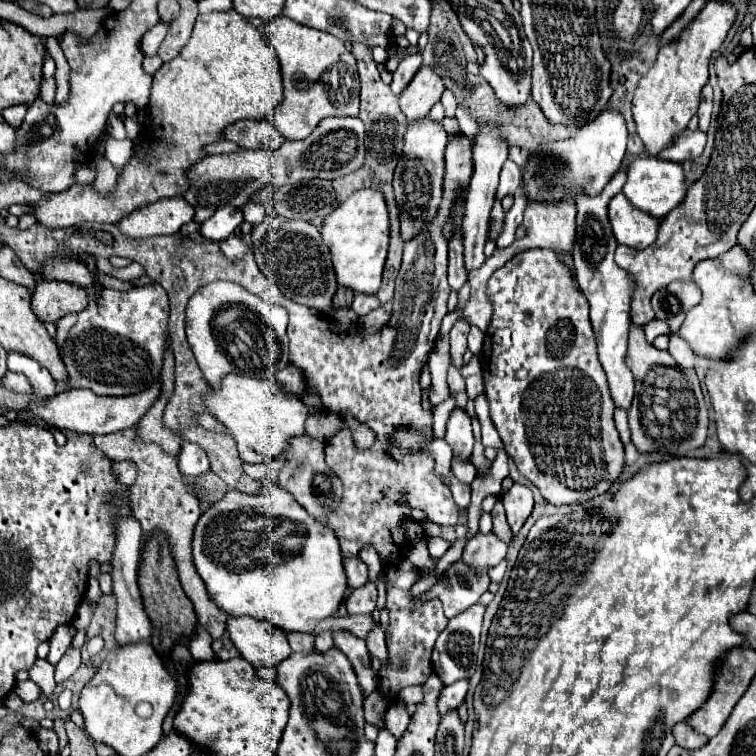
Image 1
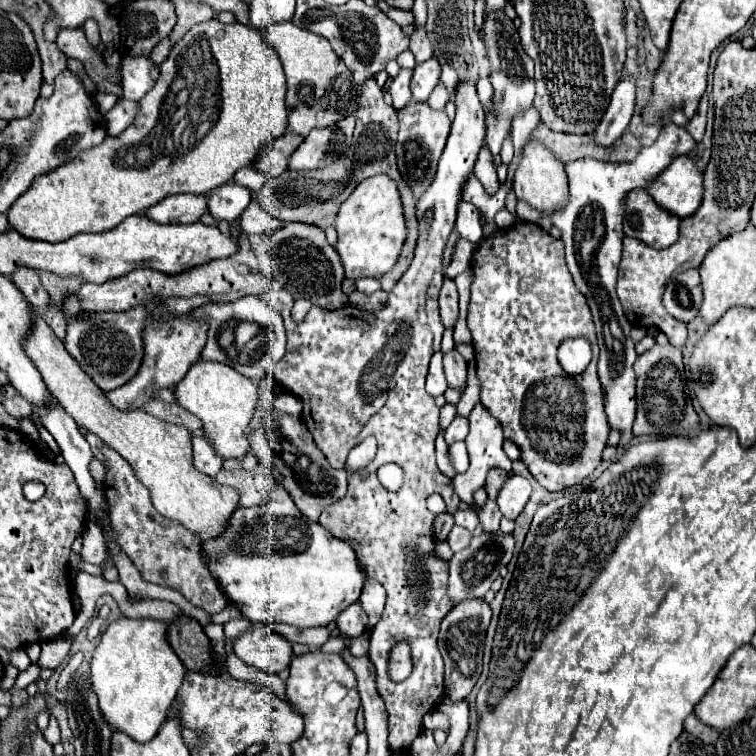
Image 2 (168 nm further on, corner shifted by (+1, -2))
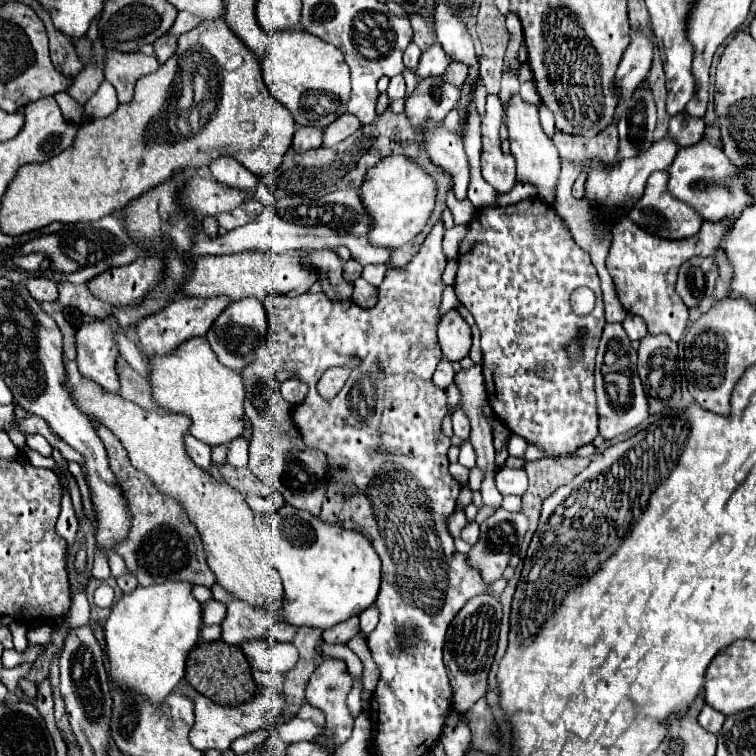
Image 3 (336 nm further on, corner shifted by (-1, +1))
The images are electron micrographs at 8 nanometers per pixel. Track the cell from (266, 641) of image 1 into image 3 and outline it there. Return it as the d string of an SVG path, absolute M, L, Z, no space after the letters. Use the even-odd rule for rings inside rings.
M267 639L247 641L241 645L241 651L247 657L249 665L261 671L287 673L295 667L299 659L299 653L293 643L273 643Z

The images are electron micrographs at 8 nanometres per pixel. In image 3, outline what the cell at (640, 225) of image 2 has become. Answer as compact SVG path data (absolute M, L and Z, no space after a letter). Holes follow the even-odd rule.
M659 171L659 173L653 173L649 177L645 193L635 203L629 217L641 229L645 229L647 233L663 237L663 239L687 239L687 237L693 237L701 229L703 217L699 217L699 213L695 213L695 209L691 209L691 205L687 205L685 201L679 201L677 197L671 197L671 193L667 189L667 173L669 171Z

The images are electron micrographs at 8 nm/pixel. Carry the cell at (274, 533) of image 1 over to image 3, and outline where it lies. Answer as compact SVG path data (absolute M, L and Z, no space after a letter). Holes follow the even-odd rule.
M285 505L277 513L269 515L267 523L269 533L277 533L273 539L275 547L269 555L285 587L283 617L287 623L295 627L309 625L317 629L329 629L345 621L347 617L363 613L367 607L375 603L381 585L381 559L363 533L343 529L339 523L323 523L319 517L313 517L311 513L295 509L291 505Z

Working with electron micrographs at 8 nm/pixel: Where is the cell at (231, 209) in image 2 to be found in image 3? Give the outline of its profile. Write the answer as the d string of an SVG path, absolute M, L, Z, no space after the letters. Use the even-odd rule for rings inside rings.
M217 157L215 161L211 161L211 175L219 181L225 183L229 187L239 187L245 191L253 191L255 189L255 175L251 175L239 161L235 161L233 157Z

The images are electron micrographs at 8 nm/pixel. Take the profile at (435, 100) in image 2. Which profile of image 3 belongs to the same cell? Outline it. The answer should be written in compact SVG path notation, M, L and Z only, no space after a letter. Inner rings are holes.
M451 61L451 65L447 67L447 71L443 73L443 79L447 83L453 83L453 85L463 85L465 79L467 79L467 71L469 71L469 65L463 63L463 61Z

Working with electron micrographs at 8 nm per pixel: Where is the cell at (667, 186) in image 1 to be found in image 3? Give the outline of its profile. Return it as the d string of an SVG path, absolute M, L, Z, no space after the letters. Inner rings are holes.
M699 141L693 147L681 147L673 165L669 167L669 191L695 207L705 221L729 221L729 227L741 215L741 211L751 203L751 189L745 187L745 179L739 179L739 169L725 157L723 149L711 145L709 141Z

